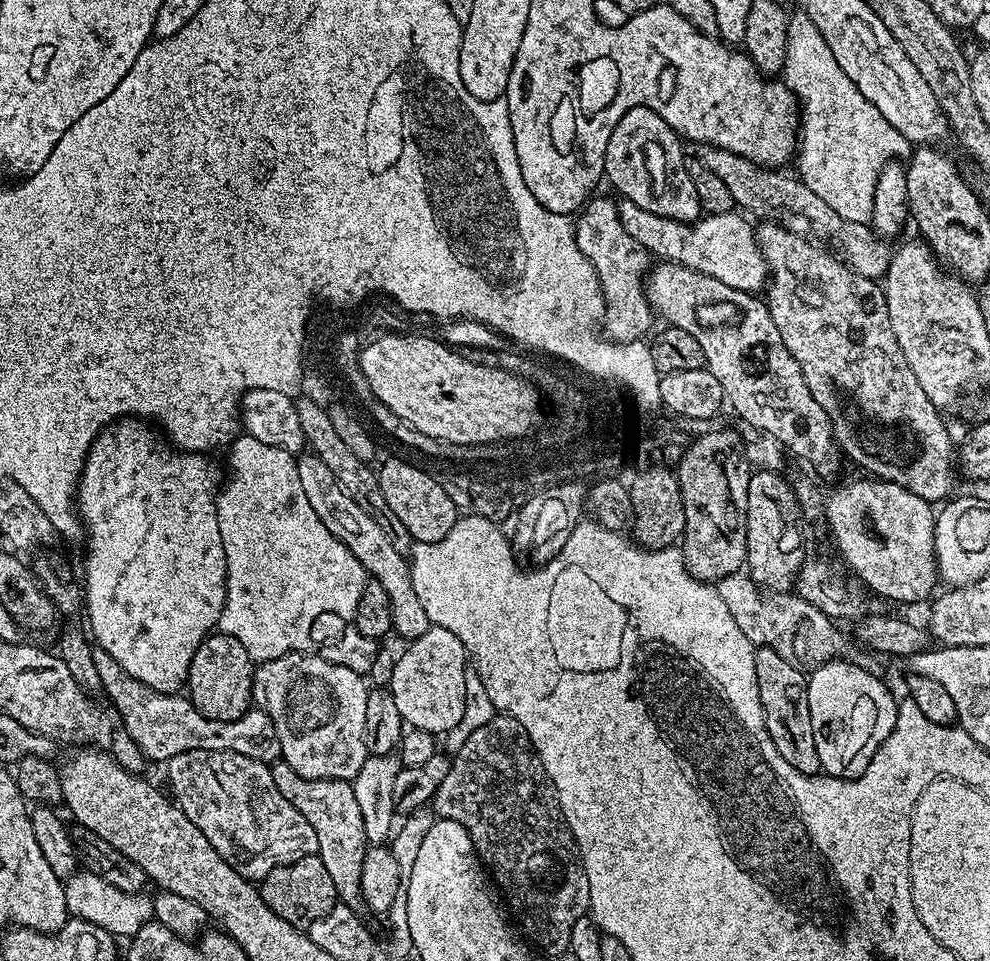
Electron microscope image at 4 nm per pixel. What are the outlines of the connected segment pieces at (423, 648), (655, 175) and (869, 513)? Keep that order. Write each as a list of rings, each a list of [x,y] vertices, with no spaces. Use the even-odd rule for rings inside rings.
[[[430,626],[426,634],[407,645],[404,653],[395,657],[390,690],[409,728],[426,730],[433,734],[447,734],[458,726],[466,711],[466,674],[470,671],[470,657],[458,634]]]
[[[646,106],[626,110],[626,114],[618,118],[610,142],[606,142],[604,175],[607,183],[612,183],[623,199],[642,206],[642,210],[650,210],[650,214],[685,222],[699,220],[702,213],[698,190],[694,190],[694,182],[684,165],[683,146],[681,137],[654,110]]]
[[[863,479],[850,481],[845,488],[838,489],[833,496],[829,495],[824,505],[826,523],[832,531],[832,540],[841,558],[852,567],[853,574],[878,595],[888,600],[897,600],[900,604],[916,604],[924,599],[927,601],[933,595],[932,587],[938,584],[934,550],[937,513],[932,512],[933,505],[889,480]]]

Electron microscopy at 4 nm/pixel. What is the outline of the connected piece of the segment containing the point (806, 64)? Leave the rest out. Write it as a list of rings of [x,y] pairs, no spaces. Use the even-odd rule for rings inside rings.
[[[799,10],[788,17],[788,56],[782,80],[800,105],[799,179],[810,186],[834,214],[842,214],[842,218],[850,222],[868,224],[874,210],[879,172],[891,160],[909,155],[908,140],[878,114],[874,105],[862,98],[862,90],[846,78],[834,54],[830,54],[830,46],[826,46],[822,34],[818,34],[818,26]]]

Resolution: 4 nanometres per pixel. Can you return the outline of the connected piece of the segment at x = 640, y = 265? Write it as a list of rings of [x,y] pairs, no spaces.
[[[589,199],[574,220],[576,245],[598,274],[604,295],[603,323],[608,324],[607,339],[613,342],[639,340],[654,321],[654,313],[646,295],[646,273],[649,271],[650,253],[626,234],[622,226],[617,201]]]

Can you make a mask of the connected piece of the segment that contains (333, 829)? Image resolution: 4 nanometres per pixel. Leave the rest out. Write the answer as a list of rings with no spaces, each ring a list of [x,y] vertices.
[[[283,762],[271,765],[271,769],[274,786],[278,786],[282,798],[286,798],[286,802],[290,802],[294,810],[298,810],[302,818],[314,826],[314,834],[318,838],[318,854],[322,858],[322,866],[326,866],[334,882],[339,903],[359,909],[359,904],[364,900],[362,866],[370,842],[364,837],[362,813],[351,783],[346,780],[307,780]]]

